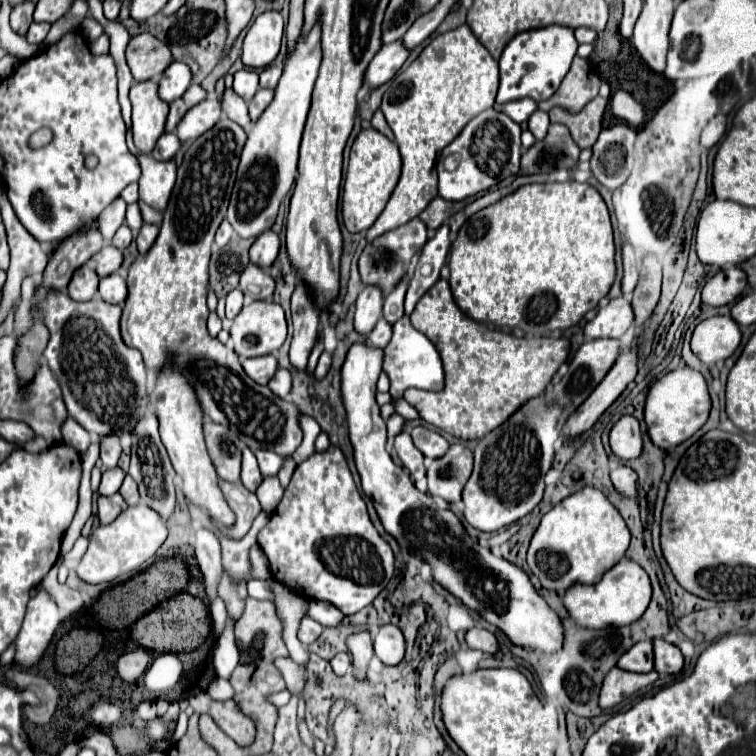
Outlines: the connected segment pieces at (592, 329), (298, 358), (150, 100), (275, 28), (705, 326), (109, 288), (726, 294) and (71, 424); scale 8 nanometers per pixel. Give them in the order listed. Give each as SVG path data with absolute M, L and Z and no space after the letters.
M620 296L598 308L596 318L586 324L584 336L586 336L586 340L620 338L626 334L632 320L634 320L632 306L626 298Z
M302 282L296 284L296 290L292 296L292 322L294 322L294 334L290 344L290 362L298 372L302 372L316 344L318 326L320 326L318 308L310 300L308 290L304 288Z
M154 80L138 82L130 88L132 102L132 132L134 144L140 152L150 154L164 134L168 104L158 98L158 84Z
M280 12L260 14L244 38L242 62L248 68L266 68L280 52L285 22Z
M714 316L696 326L692 334L692 352L704 364L716 364L732 356L740 340L740 328L730 316Z
M110 274L100 280L98 294L104 298L104 302L122 304L126 300L126 290L128 290L126 280L120 274Z
M734 266L720 270L702 288L702 302L708 306L726 306L734 302L746 286L746 274Z
M68 418L64 422L64 428L62 428L62 434L64 434L64 442L70 444L78 454L84 454L92 442L90 434L80 426L76 424L72 418Z

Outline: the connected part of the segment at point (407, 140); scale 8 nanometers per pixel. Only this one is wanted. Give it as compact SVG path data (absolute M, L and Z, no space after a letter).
M466 24L436 36L420 52L420 56L390 82L380 110L396 136L396 144L402 154L402 176L384 212L366 232L368 242L410 222L430 204L430 200L438 194L436 162L440 152L474 116L494 106L496 92L498 62Z

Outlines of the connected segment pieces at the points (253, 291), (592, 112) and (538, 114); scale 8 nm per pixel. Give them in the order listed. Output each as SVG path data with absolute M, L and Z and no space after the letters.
M250 264L240 276L240 290L246 296L246 302L270 300L274 294L274 280L262 268Z
M596 96L592 102L588 102L580 112L570 112L570 110L562 110L562 108L554 108L550 110L550 122L560 122L564 126L570 128L572 138L578 142L580 148L588 148L596 142L602 126L602 116L604 116L604 108L606 108L606 100L602 96Z
M536 110L536 112L530 116L530 120L528 120L528 128L530 128L530 132L534 134L536 140L542 140L542 138L546 136L548 124L550 124L550 122L548 122L548 114L542 112L542 110Z

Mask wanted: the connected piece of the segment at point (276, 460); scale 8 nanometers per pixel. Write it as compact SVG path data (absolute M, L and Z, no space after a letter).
M256 450L254 452L256 454L256 458L258 458L258 464L260 464L260 472L264 474L264 476L274 476L274 474L278 474L278 470L282 468L282 456L276 456L274 452L270 452L270 450Z

